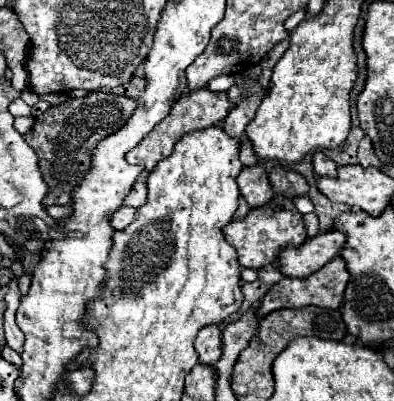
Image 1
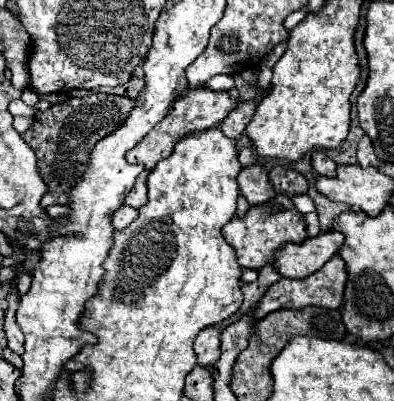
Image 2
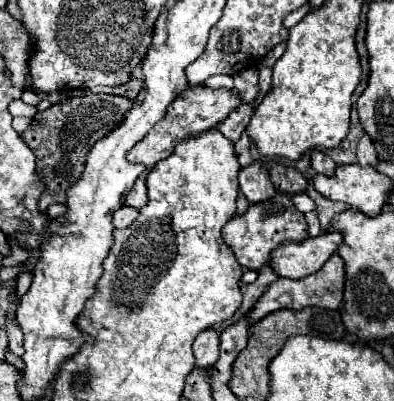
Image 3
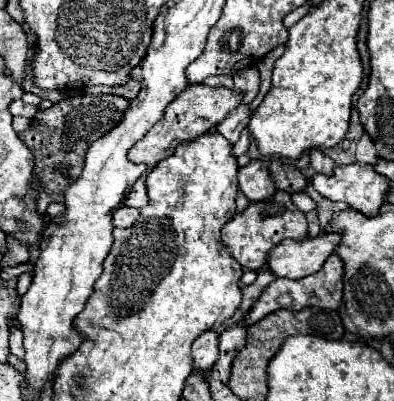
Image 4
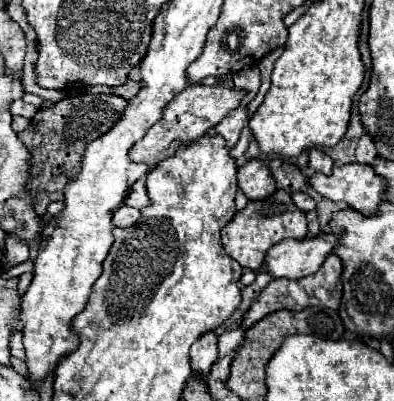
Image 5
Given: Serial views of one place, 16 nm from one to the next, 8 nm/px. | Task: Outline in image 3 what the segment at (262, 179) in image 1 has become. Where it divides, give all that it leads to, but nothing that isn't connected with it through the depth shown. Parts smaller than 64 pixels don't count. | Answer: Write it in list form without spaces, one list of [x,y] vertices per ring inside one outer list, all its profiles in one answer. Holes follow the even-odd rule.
[[[254,160],[250,166],[240,168],[238,184],[240,184],[240,190],[244,192],[244,196],[248,198],[248,202],[252,202],[252,204],[264,202],[276,194],[274,184],[268,174],[268,168],[260,160]]]

